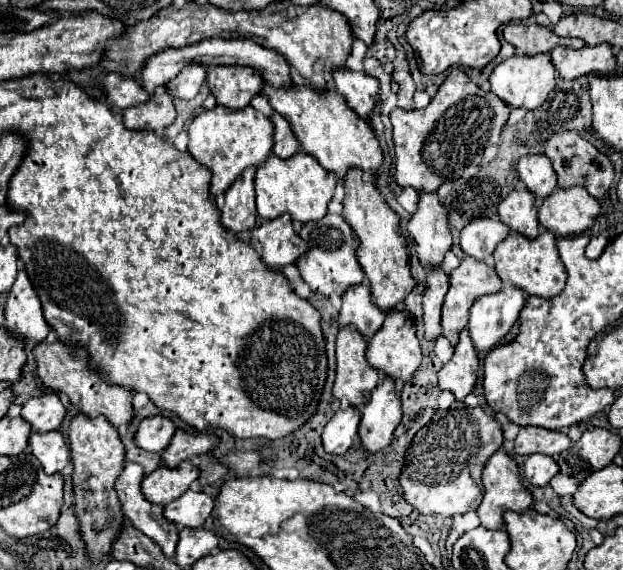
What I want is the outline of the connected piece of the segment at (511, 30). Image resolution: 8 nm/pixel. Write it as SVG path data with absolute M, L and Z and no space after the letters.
M506 25L502 35L510 45L514 45L518 51L530 57L538 53L550 53L558 45L572 47L572 49L584 47L584 41L558 37L550 33L548 27L542 27L542 25Z

